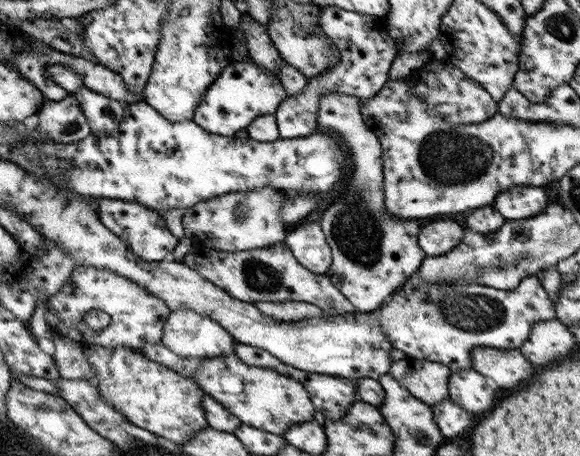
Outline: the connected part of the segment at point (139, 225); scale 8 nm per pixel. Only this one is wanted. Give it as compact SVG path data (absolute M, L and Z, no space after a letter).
M99 198L98 221L113 235L119 237L128 247L128 252L140 257L143 261L158 262L169 258L169 254L177 245L178 239L166 229L161 211L150 210L140 203L116 200L111 198Z

